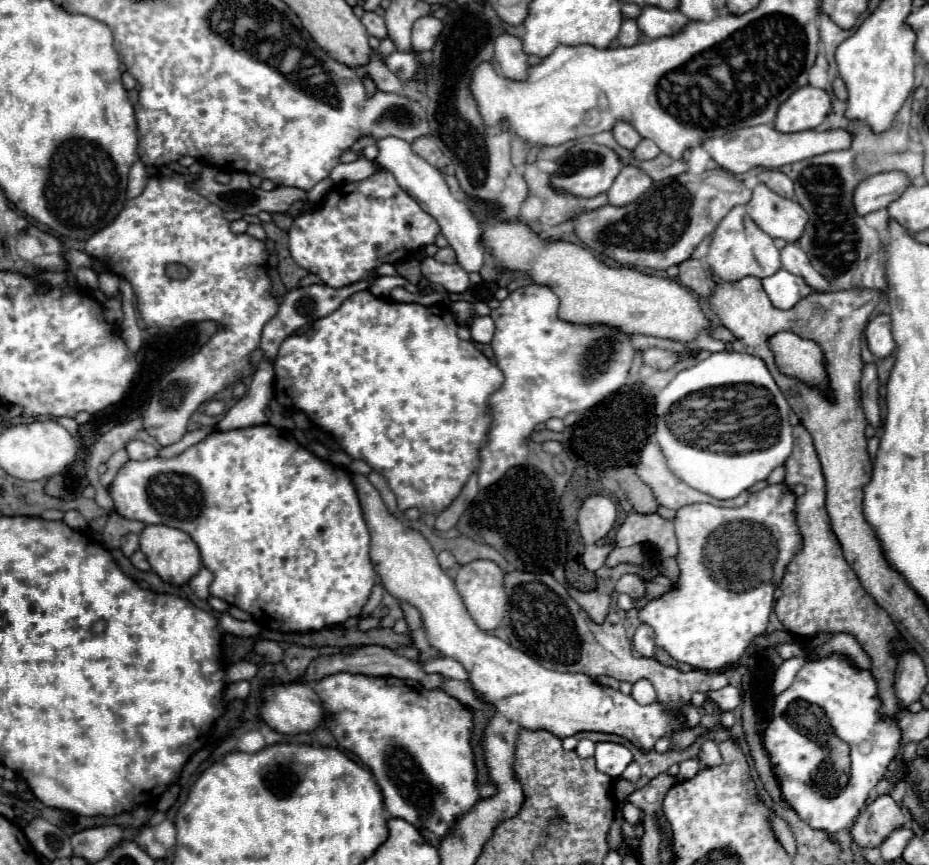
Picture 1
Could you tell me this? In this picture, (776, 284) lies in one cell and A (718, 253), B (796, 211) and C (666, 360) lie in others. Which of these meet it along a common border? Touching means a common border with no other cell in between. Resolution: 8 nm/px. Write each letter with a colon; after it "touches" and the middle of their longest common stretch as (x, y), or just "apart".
A: touches (772, 274)
B: apart
C: apart

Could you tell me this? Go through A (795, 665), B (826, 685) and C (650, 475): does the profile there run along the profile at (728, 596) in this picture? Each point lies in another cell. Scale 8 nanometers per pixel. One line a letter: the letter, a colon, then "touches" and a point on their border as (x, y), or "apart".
A: apart
B: apart
C: touches (716, 505)

